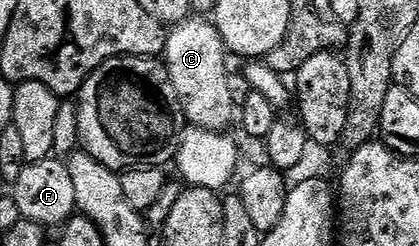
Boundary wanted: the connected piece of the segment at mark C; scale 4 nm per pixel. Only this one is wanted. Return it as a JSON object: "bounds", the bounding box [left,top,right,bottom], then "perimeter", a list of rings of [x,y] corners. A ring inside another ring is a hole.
{"bounds":[162,17,237,132],"perimeter":[[[192,17],[174,24],[167,32],[162,58],[182,118],[190,126],[206,131],[222,132],[227,129],[236,118],[237,105],[229,98],[229,88],[225,82],[229,74],[229,67],[226,67],[229,55],[214,22],[207,17]]]}

